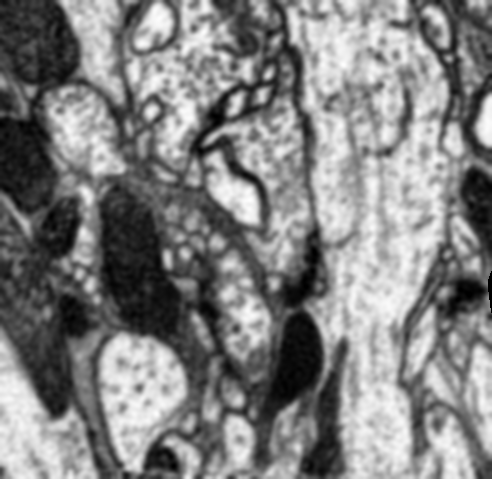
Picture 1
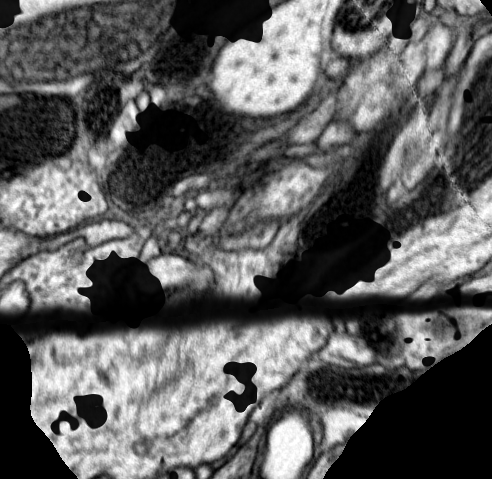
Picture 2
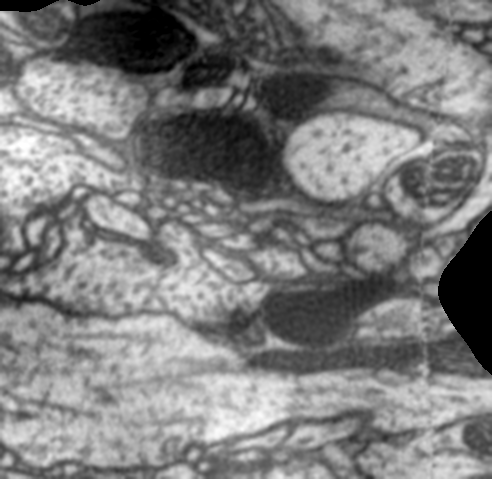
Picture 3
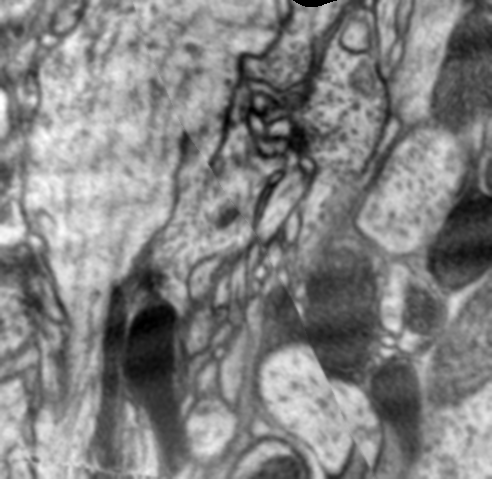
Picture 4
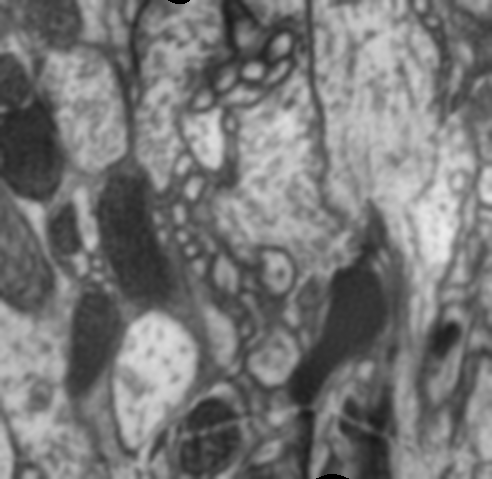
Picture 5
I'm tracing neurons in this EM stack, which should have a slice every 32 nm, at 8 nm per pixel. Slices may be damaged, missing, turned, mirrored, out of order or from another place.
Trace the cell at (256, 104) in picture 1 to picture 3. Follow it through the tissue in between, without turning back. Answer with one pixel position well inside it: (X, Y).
(52, 242)

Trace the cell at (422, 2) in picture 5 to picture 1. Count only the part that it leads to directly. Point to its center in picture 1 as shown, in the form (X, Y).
(437, 26)

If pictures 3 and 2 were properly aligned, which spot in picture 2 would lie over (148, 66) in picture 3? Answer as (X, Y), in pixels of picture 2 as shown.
(64, 144)

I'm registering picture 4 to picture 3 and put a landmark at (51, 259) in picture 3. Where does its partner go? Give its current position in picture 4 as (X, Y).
(254, 147)

